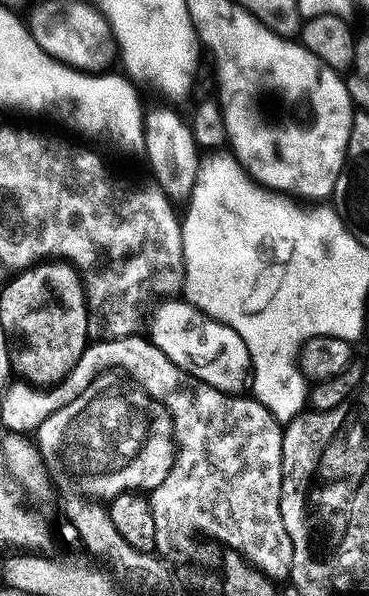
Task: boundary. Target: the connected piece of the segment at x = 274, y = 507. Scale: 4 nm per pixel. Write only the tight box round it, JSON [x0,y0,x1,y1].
[64,336,294,579]

